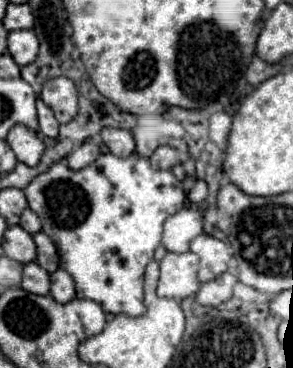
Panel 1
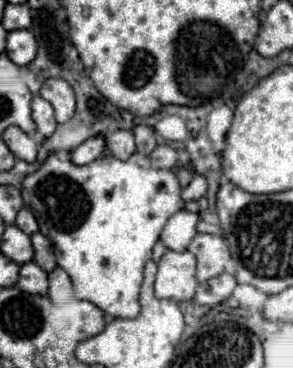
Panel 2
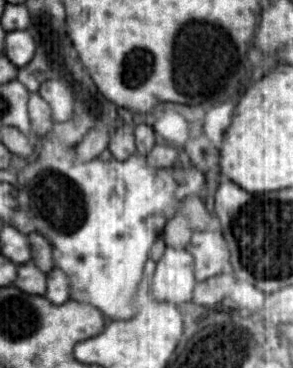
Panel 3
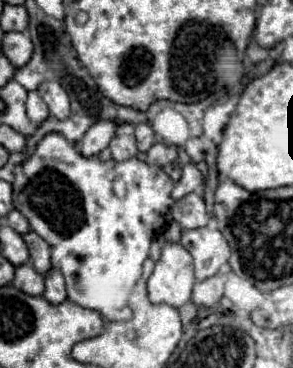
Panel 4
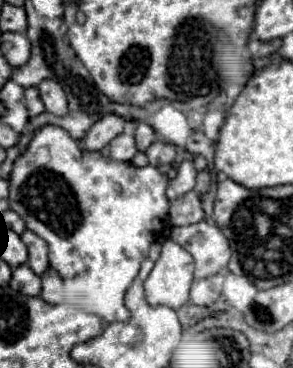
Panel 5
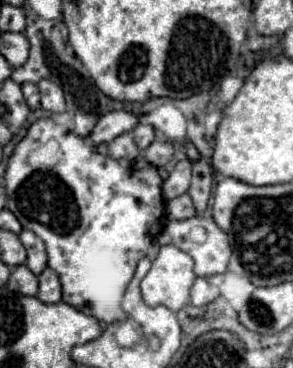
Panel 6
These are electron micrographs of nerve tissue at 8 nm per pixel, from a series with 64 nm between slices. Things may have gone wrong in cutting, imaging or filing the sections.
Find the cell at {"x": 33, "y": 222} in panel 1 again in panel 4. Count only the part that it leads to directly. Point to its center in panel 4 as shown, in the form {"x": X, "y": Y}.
{"x": 17, "y": 221}

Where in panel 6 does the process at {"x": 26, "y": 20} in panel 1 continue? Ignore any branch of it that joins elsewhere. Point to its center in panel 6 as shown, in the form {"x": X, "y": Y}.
{"x": 12, "y": 19}

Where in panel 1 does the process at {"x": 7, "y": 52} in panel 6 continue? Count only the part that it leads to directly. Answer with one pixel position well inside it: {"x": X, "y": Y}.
{"x": 23, "y": 46}

